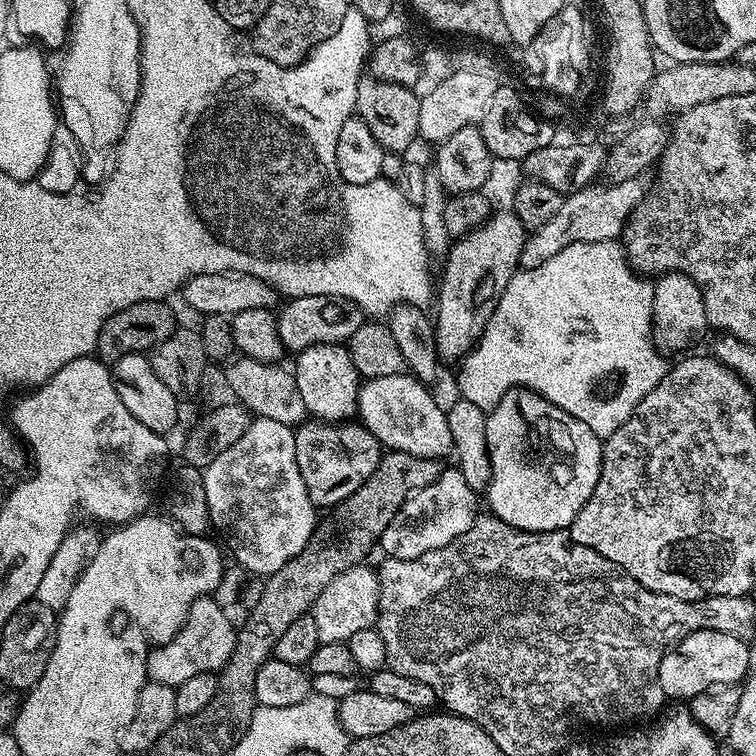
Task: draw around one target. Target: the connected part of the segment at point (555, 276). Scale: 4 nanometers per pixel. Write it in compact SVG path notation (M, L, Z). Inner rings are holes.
M616 240L590 242L589 244L567 244L565 248L558 250L558 254L554 254L554 258L542 262L542 266L520 268L512 275L506 290L502 290L502 298L498 302L494 314L490 314L490 318L486 322L480 341L463 360L459 361L459 395L465 400L474 402L474 406L490 410L500 401L502 394L508 392L509 388L528 388L532 392L537 392L542 398L549 400L554 406L566 410L566 414L586 422L586 426L590 426L590 430L594 430L596 436L607 438L610 434L614 434L614 430L618 430L618 426L622 426L622 422L626 422L626 418L630 418L630 414L634 414L638 402L642 402L642 398L646 398L646 394L650 394L650 390L654 390L654 386L658 386L658 382L662 382L662 378L668 373L669 361L664 361L667 360L665 353L661 352L652 340L653 302L653 281L633 272L632 267L628 265L628 257L625 256L623 247ZM611 376L617 376L620 379L616 384L616 389L612 392L612 396L596 396L596 383L599 380L608 380Z

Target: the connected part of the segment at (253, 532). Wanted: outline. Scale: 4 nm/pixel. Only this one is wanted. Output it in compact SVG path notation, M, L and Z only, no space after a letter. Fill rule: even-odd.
M256 418L253 419L253 422L250 427L246 430L244 434L242 434L242 438L238 438L238 442L234 442L234 446L230 446L230 450L226 450L223 454L218 454L218 458L214 458L214 462L210 462L210 466L206 469L203 469L204 473L204 489L206 490L206 498L204 501L206 502L206 506L208 507L208 518L213 529L217 528L218 531L224 535L223 543L226 545L228 543L228 548L232 551L232 556L237 565L243 568L245 573L251 574L252 572L256 576L260 576L259 578L267 578L270 577L276 570L282 568L282 566L286 565L286 562L289 562L292 558L302 552L303 548L307 546L307 544L311 543L314 540L314 533L317 531L318 526L316 526L316 515L318 515L318 509L316 505L310 502L310 494L306 494L306 482L302 482L302 470L298 470L298 454L294 454L294 438L296 437L296 433L293 428L290 426L282 426L282 422L274 422L271 418Z

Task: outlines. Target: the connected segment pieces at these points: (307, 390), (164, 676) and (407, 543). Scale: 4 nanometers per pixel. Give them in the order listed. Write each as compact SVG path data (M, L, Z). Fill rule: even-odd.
M315 344L295 357L294 375L298 390L306 401L309 417L329 422L348 422L357 415L362 377L342 344Z
M211 595L198 598L186 614L186 622L170 642L153 647L148 654L148 680L153 684L177 688L186 678L207 672L219 673L234 654L237 625L227 616L225 605Z
M455 466L445 467L436 481L412 493L394 514L393 520L379 538L379 550L384 551L385 557L409 560L422 554L430 554L430 550L438 550L438 546L454 542L454 538L466 534L466 530L470 530L470 526L475 522L478 515L476 500L478 494L470 490L460 469Z

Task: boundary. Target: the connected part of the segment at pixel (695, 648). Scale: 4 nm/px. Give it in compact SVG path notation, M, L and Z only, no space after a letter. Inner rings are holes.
M698 630L691 632L686 638L679 640L672 648L665 652L662 662L658 666L658 682L661 693L672 700L691 702L696 696L708 692L711 688L718 688L725 684L739 685L750 671L752 656L748 653L749 645L743 640L734 638L734 634L722 634L722 630Z

